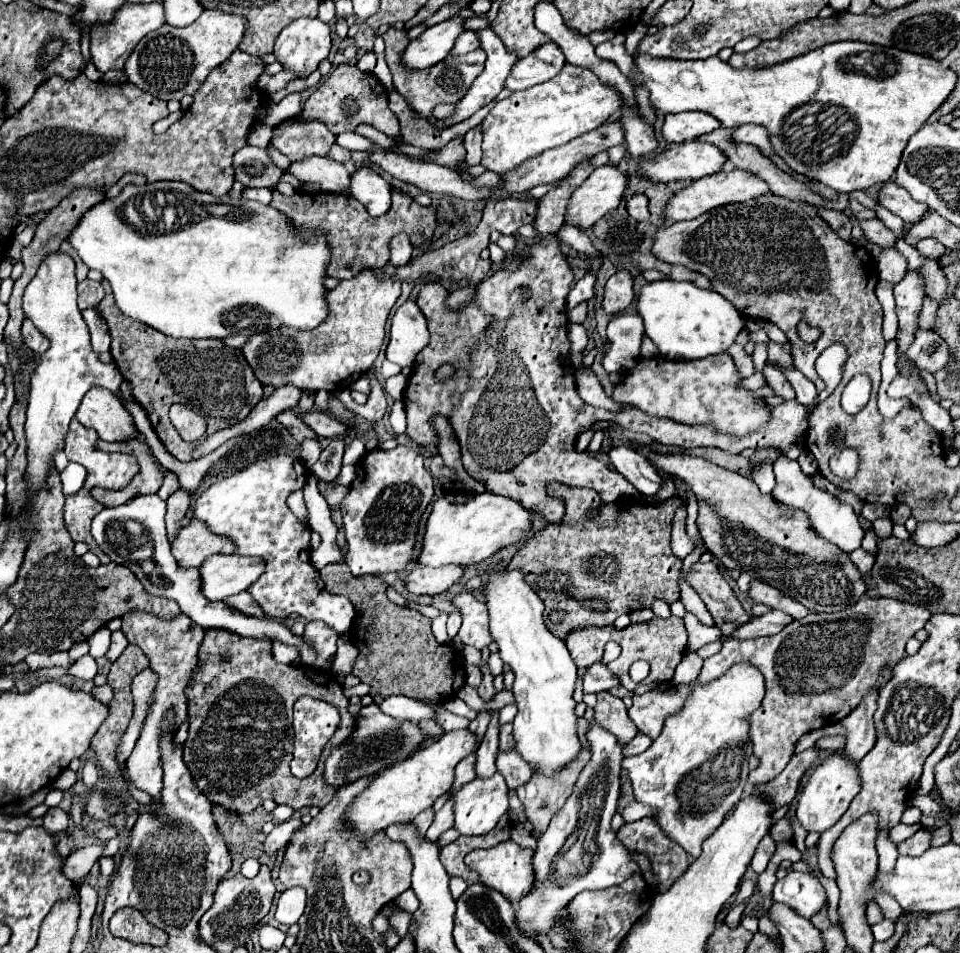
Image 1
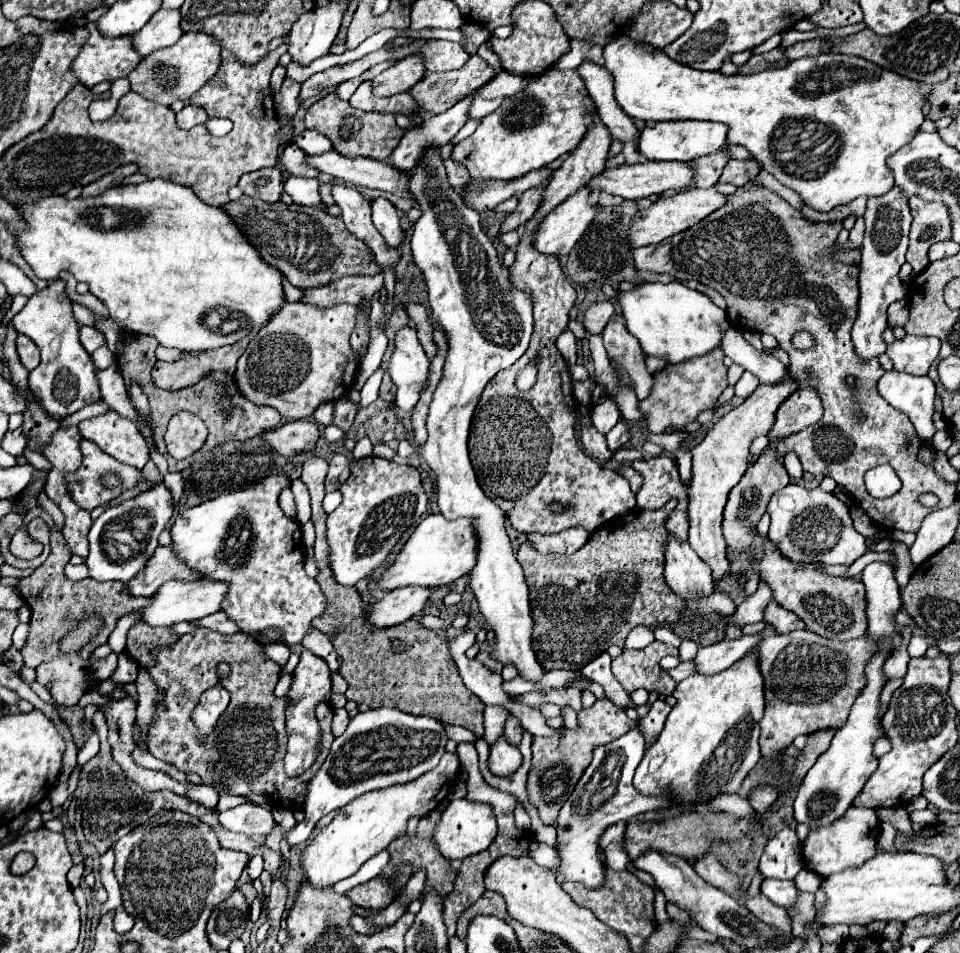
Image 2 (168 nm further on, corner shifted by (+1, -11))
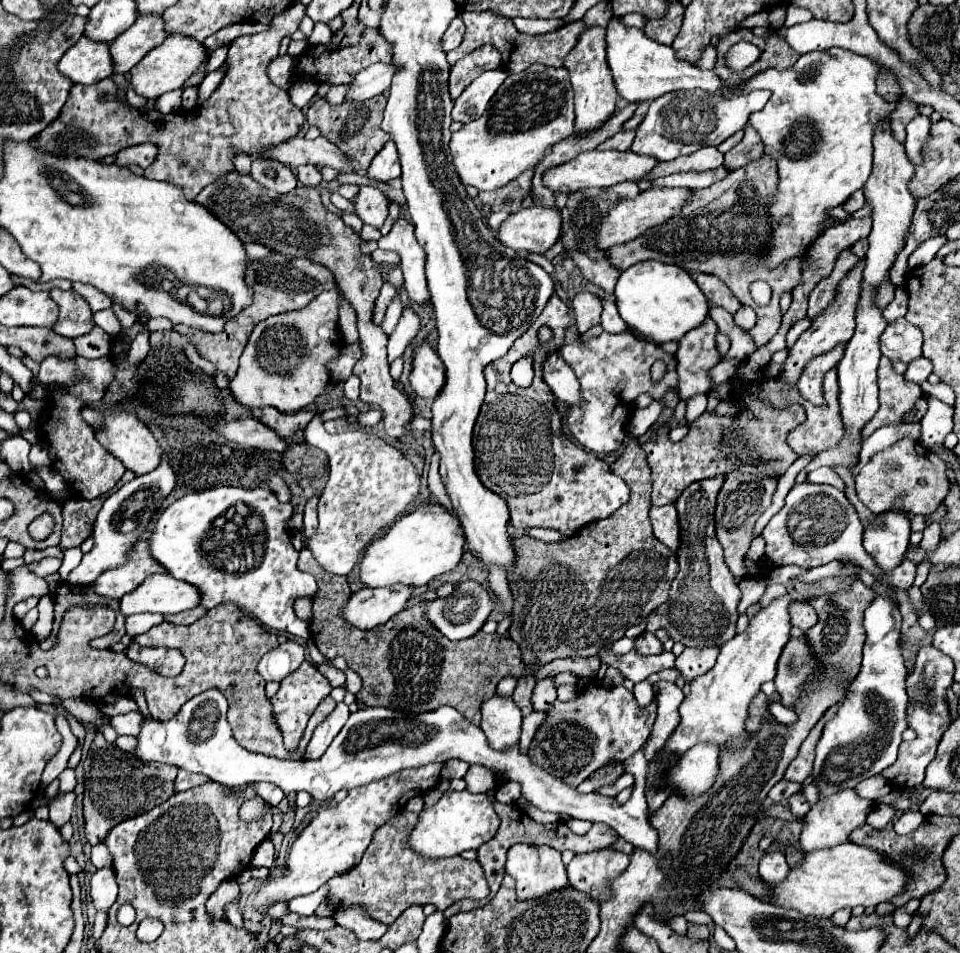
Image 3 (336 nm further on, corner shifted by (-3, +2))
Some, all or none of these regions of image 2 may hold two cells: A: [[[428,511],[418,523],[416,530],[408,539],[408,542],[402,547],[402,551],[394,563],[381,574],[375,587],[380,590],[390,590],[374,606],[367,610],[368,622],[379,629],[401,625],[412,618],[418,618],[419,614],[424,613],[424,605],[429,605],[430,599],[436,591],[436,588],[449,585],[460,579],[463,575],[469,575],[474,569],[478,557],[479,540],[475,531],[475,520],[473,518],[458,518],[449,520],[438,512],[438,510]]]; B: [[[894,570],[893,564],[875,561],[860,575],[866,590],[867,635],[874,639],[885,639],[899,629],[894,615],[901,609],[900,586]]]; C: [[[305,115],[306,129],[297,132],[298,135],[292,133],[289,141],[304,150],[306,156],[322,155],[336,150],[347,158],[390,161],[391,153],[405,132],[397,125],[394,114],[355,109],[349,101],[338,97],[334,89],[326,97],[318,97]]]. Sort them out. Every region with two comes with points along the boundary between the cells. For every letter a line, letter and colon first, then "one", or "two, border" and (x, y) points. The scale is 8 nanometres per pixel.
A: two, border (435, 588), (410, 584), (390, 590)
B: one
C: two, border (306, 128), (317, 130), (323, 134), (329, 140), (333, 149)

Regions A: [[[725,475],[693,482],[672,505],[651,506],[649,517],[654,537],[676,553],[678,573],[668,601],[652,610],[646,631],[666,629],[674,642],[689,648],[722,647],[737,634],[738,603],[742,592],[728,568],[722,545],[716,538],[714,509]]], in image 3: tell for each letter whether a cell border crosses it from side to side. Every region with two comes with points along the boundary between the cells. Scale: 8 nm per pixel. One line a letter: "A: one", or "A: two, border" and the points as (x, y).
A: two, border (673, 504), (678, 521), (679, 542), (676, 553)

